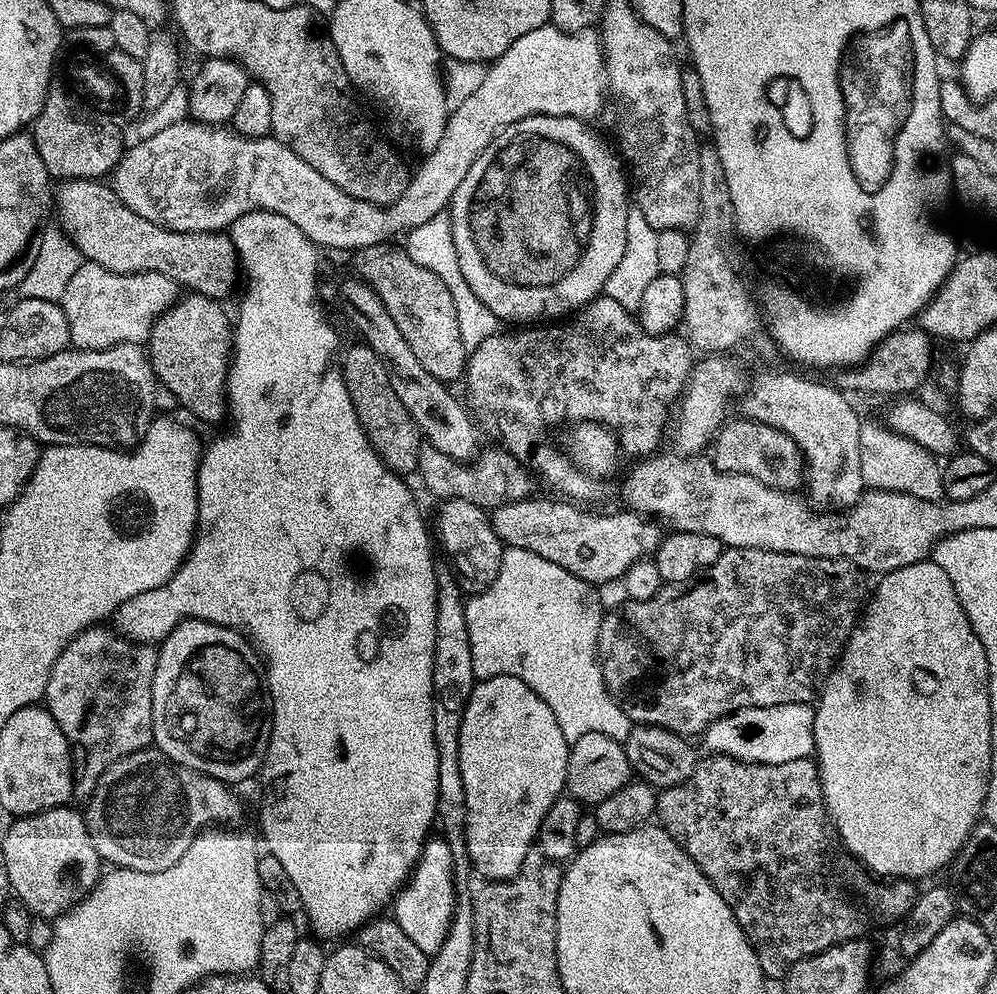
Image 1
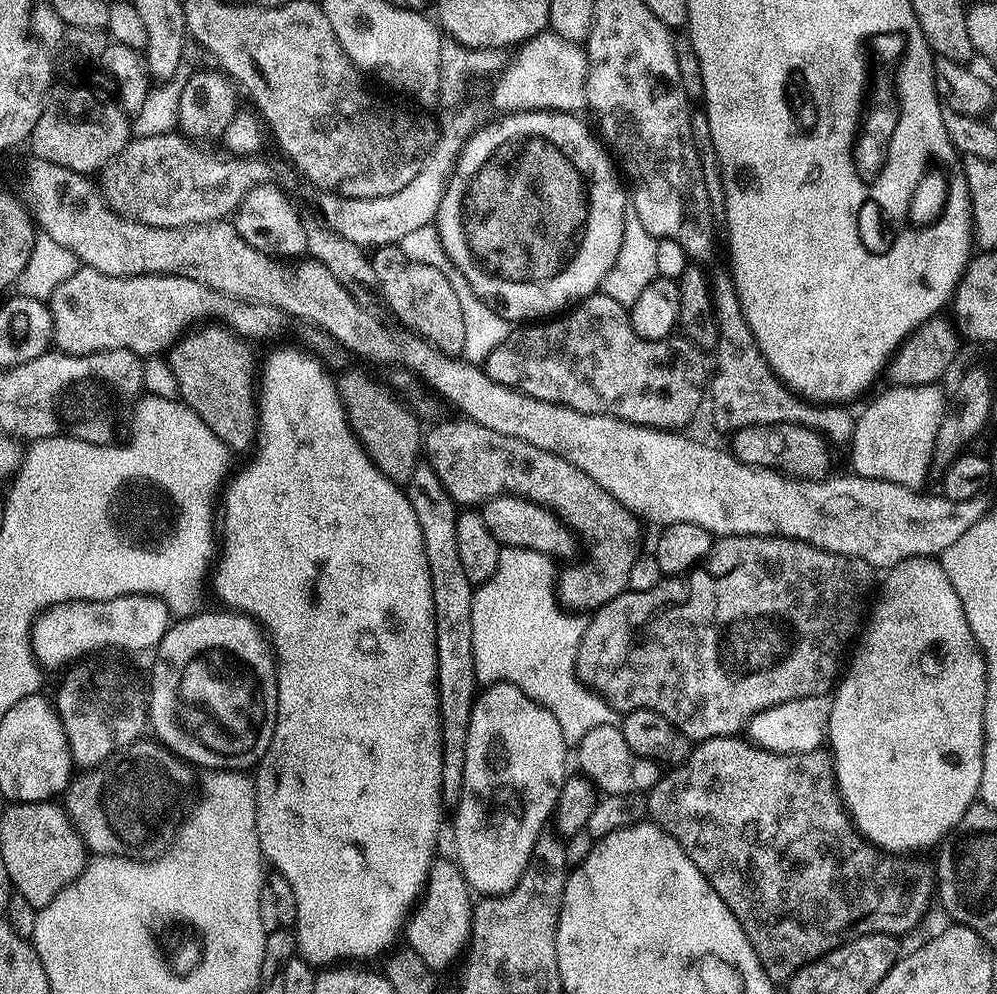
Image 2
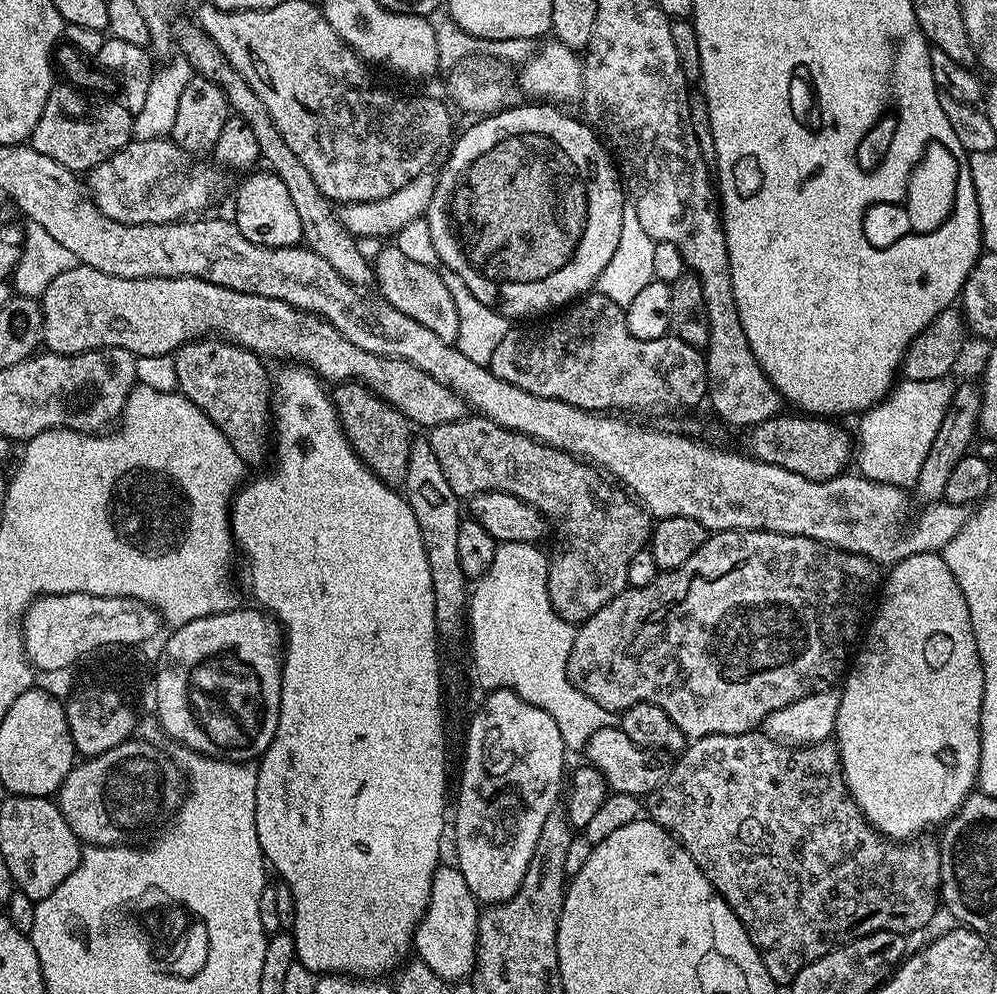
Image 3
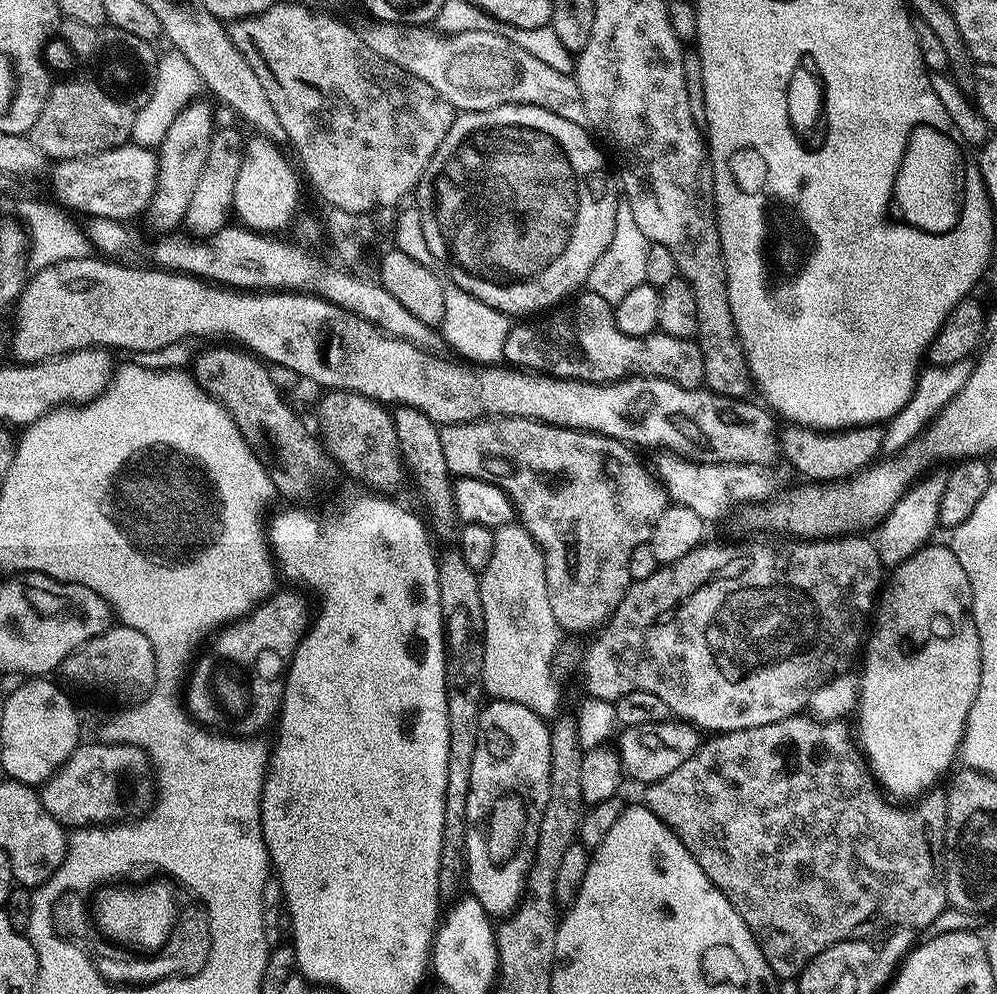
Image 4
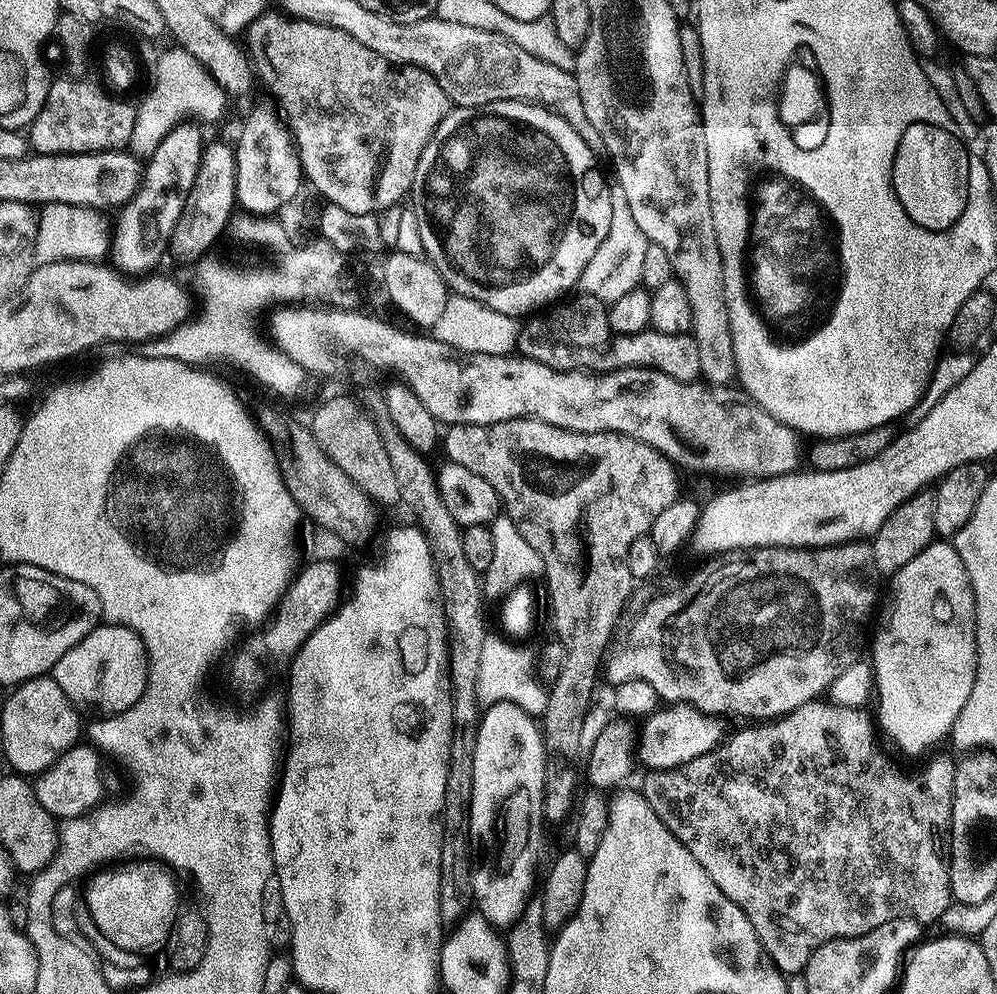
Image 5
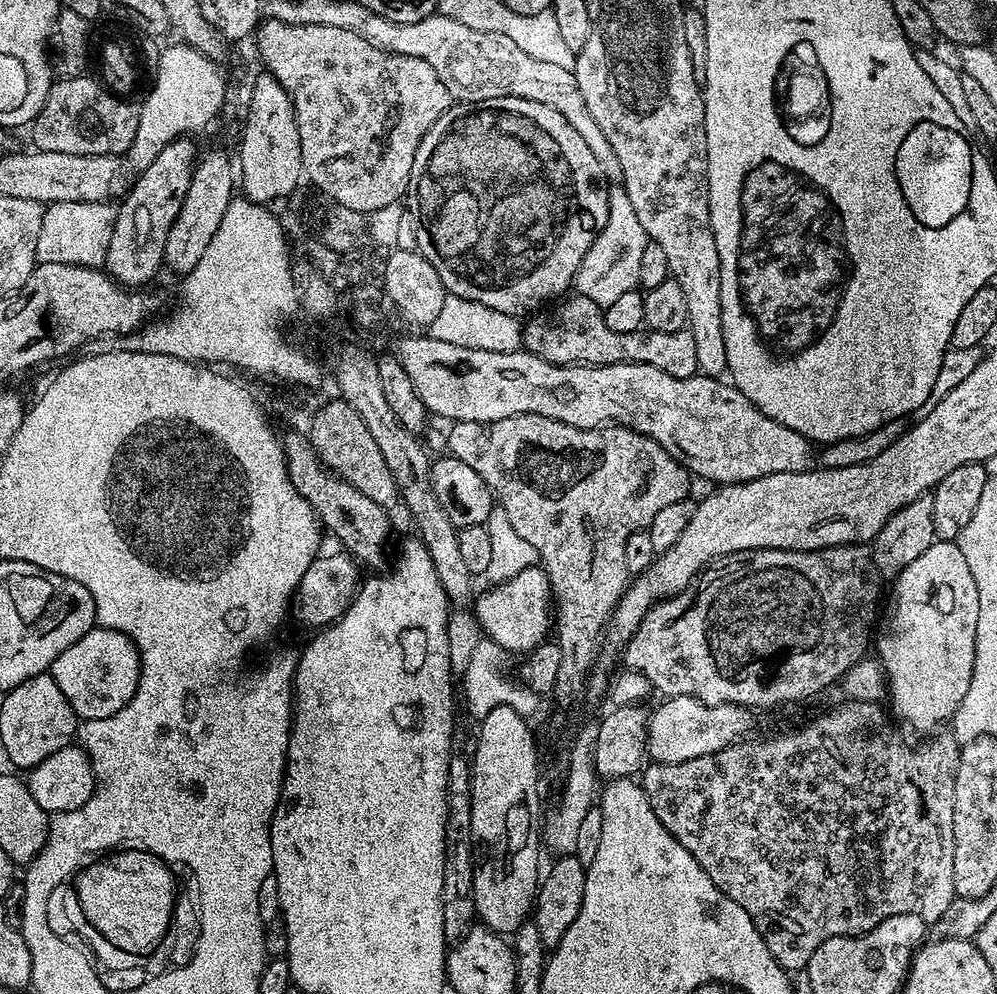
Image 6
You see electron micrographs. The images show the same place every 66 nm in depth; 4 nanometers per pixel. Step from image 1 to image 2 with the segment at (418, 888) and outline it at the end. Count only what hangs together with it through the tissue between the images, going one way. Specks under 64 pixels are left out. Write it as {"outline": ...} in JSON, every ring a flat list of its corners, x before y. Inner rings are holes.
{"outline":[[452,858,433,859,423,893,406,921,407,947,412,948,414,954,418,954,422,962,426,962,428,968,439,970,444,967,469,943,472,935,473,907,474,900,470,895,468,883,460,872,460,865]]}

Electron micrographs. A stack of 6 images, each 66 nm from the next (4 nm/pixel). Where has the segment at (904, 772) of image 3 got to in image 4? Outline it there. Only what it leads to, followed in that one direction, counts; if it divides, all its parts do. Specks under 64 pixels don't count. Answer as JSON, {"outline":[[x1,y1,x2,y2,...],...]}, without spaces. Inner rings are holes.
{"outline":[[937,542,929,543,919,548,906,562,896,565,891,569,886,583,878,596,878,603,874,608,874,627,866,640,866,647,862,652,862,664,864,660,864,673,859,673,860,699,856,705,854,721,860,731,860,744,864,747,864,756,872,767,874,775,880,779,879,787,893,792,896,796,916,796,927,788,932,788,940,780,940,775,958,760,964,742,964,728,968,725,970,708,974,706,974,698,980,689,980,643,978,642,978,630,976,623,972,621,972,591,970,582,966,578,966,570,962,570,962,562,952,552,951,547,944,548]]}

